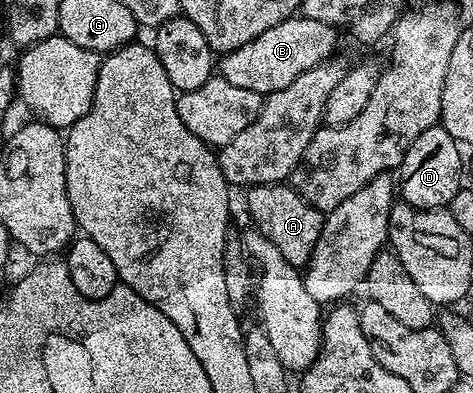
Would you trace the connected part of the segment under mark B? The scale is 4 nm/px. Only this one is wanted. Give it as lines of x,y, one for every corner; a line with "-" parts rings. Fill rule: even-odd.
293,17
266,29
262,37
254,37
250,45
242,49
223,52
218,63
219,78
239,85
241,89
254,89
254,93
265,97
275,96
286,89
304,71
314,69
319,63
327,63
336,51
337,28
322,21
310,21
303,17

